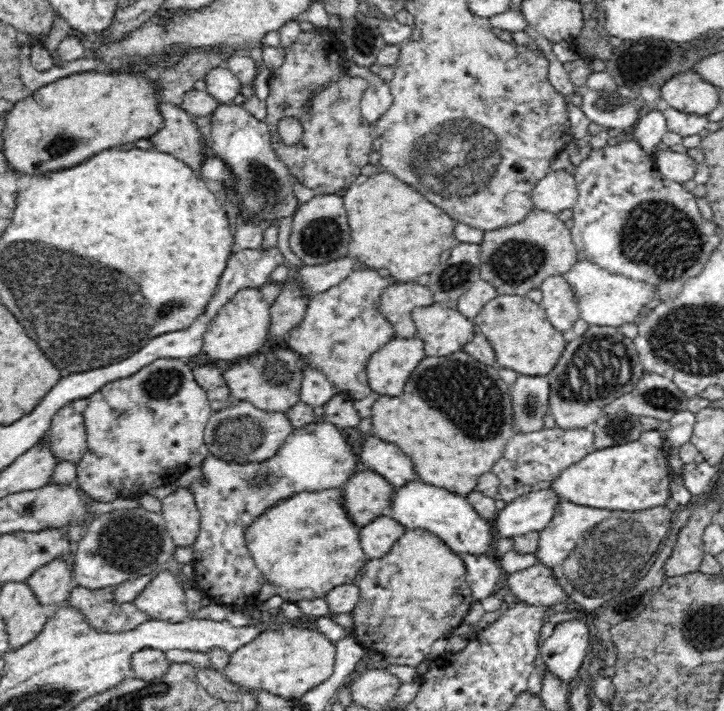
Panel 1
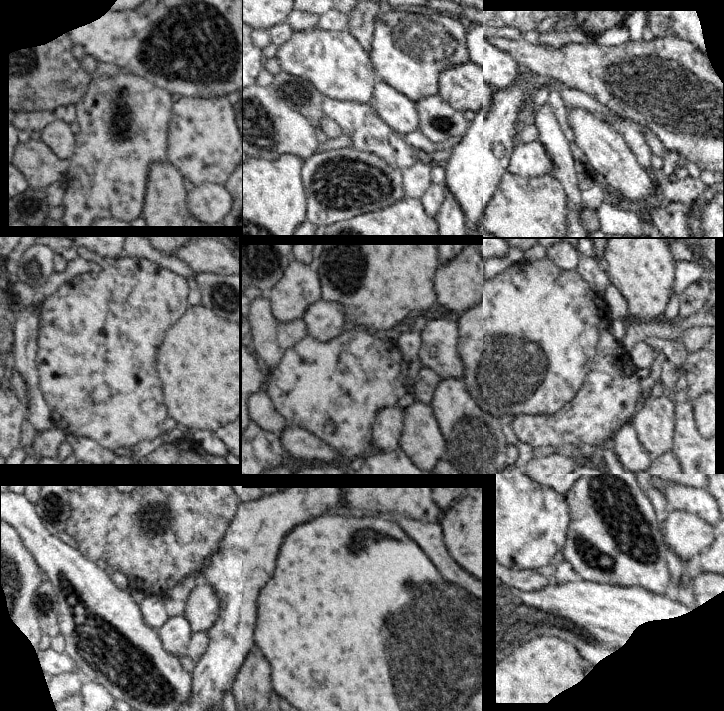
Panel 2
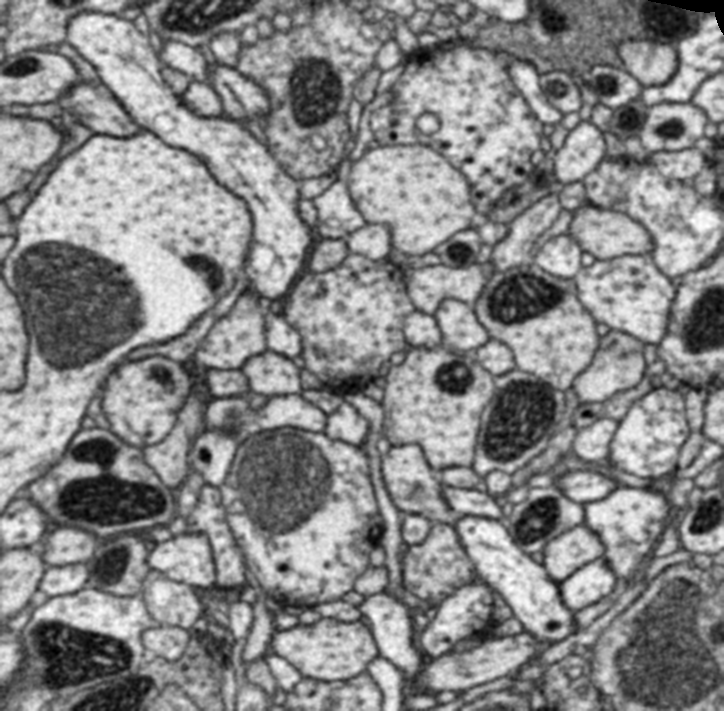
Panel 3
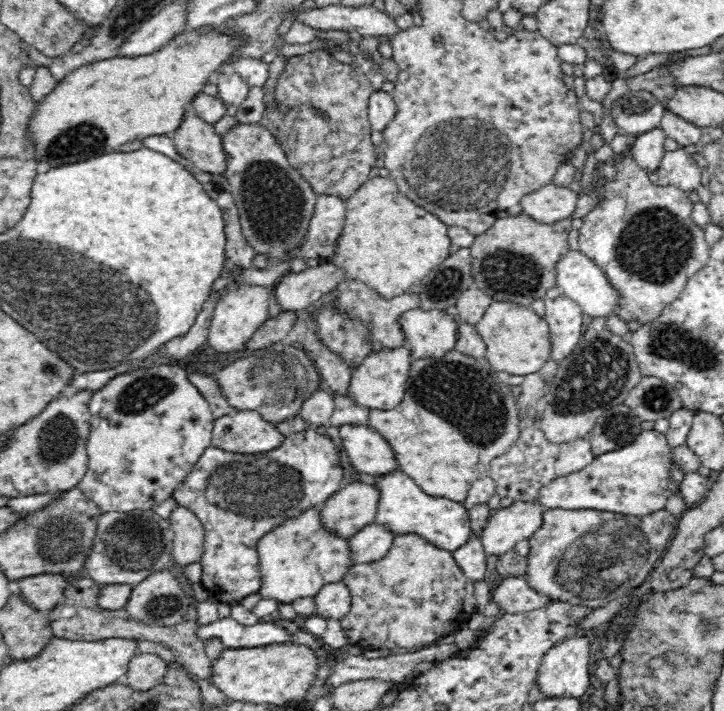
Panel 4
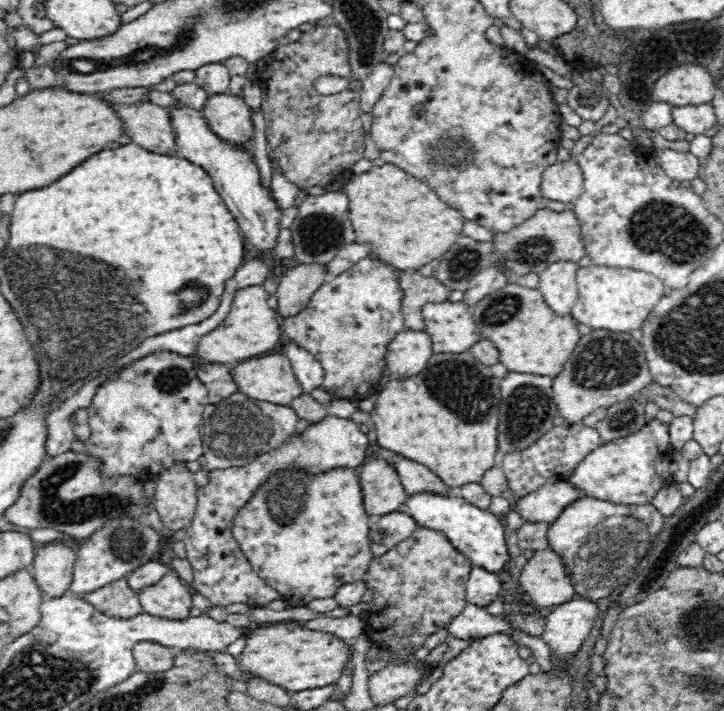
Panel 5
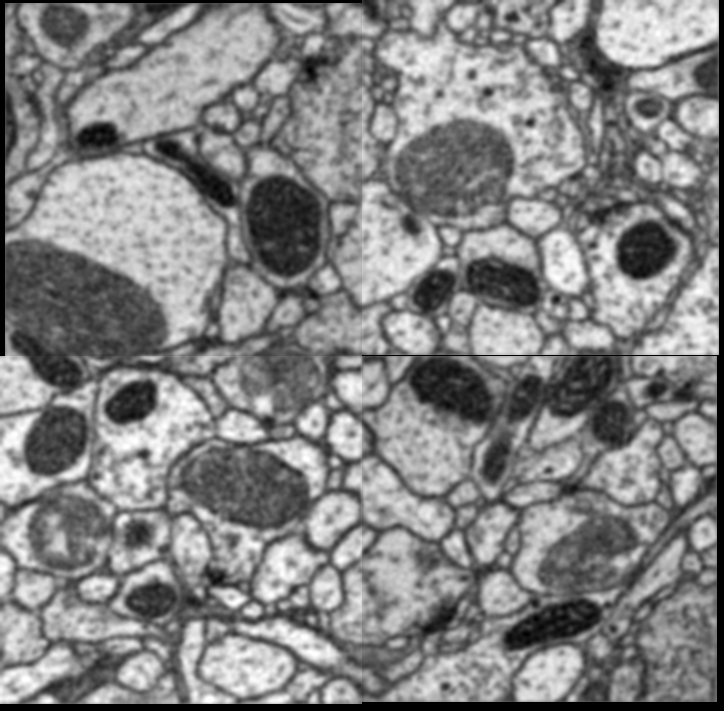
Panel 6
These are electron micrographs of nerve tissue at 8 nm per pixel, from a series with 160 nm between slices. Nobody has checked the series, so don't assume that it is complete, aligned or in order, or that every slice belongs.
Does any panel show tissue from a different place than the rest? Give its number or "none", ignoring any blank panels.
none

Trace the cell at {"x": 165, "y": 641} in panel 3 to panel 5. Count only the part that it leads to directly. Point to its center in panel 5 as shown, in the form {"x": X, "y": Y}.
{"x": 149, "y": 658}

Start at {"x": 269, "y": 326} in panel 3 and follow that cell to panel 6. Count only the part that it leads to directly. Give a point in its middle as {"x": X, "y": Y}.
{"x": 312, "y": 425}

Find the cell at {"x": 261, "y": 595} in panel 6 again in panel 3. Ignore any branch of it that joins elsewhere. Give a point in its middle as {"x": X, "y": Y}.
{"x": 303, "y": 508}

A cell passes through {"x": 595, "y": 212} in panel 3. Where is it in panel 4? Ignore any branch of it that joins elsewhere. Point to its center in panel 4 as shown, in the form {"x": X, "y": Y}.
{"x": 515, "y": 262}

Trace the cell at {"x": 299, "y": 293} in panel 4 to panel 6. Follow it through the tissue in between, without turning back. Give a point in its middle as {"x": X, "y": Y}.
{"x": 289, "y": 312}

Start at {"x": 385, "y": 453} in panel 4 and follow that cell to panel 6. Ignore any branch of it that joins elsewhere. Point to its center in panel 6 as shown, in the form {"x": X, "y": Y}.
{"x": 353, "y": 439}

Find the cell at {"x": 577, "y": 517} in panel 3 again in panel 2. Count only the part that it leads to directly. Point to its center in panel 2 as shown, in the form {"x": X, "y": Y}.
{"x": 439, "y": 120}

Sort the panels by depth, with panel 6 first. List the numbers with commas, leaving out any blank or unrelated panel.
6, 4, 1, 5, 2, 3

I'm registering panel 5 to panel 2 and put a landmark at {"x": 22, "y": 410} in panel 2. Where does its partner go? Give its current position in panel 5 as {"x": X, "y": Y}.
{"x": 450, "y": 23}

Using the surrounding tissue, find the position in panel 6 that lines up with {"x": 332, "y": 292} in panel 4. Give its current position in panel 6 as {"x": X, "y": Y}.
{"x": 336, "y": 295}

